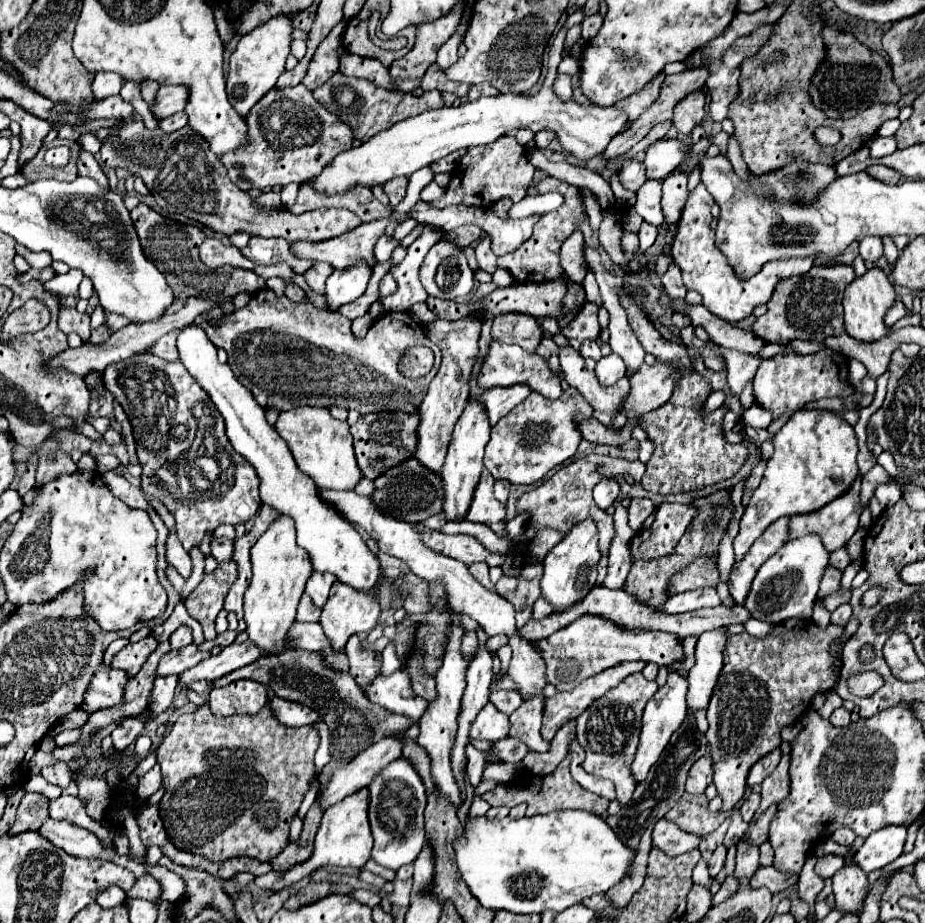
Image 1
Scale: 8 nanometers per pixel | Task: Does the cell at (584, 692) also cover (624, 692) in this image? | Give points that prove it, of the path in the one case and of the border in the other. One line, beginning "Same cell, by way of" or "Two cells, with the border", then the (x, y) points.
Two cells, with the border (575, 720), (595, 699), (601, 698), (606, 692), (613, 690), (630, 674), (642, 672)

